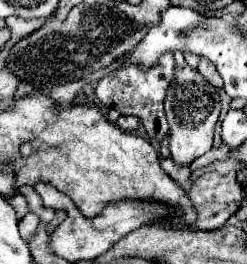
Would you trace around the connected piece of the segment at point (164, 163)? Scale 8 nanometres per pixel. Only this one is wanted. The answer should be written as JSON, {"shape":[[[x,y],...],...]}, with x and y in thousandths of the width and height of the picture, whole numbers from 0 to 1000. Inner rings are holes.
{"shape":[[[660,598],[660,606],[652,606],[652,636],[660,636],[660,644],[668,644],[700,682],[717,682],[725,697],[749,697],[773,663],[765,636],[700,629],[700,614],[684,614],[684,598]]]}

